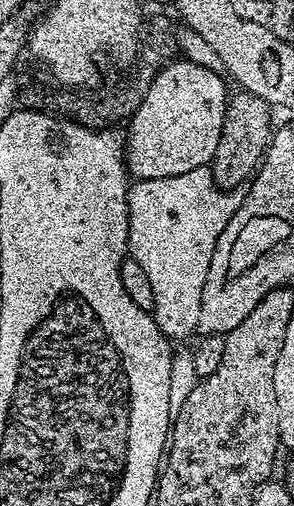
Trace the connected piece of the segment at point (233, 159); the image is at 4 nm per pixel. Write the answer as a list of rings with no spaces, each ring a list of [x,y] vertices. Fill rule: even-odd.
[[[241,90],[228,102],[226,108],[224,105],[211,160],[211,165],[214,166],[213,176],[219,185],[233,188],[239,183],[239,186],[257,168],[273,133],[271,110],[264,100],[266,99],[262,95]]]

